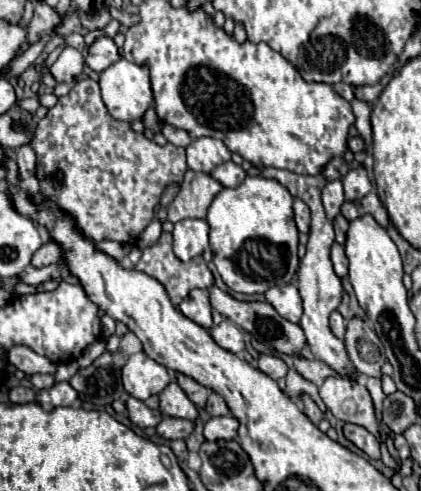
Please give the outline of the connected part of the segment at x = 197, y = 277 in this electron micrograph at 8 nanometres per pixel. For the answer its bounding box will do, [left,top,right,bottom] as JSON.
[134,232,214,306]

